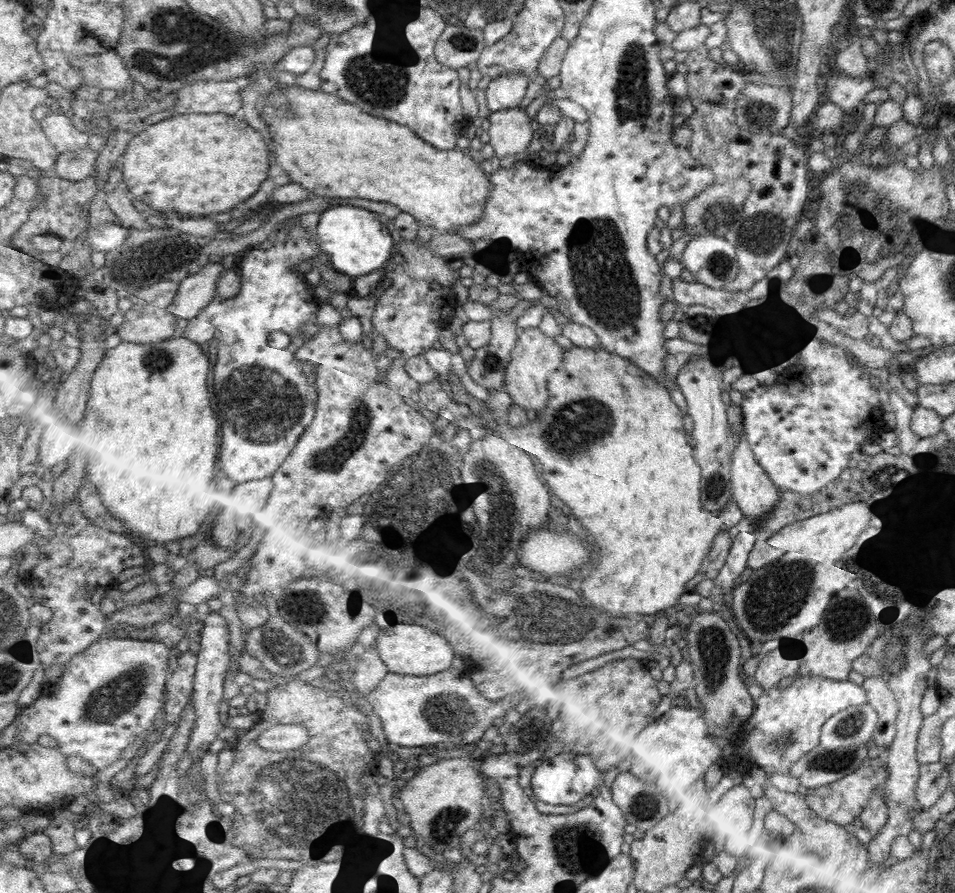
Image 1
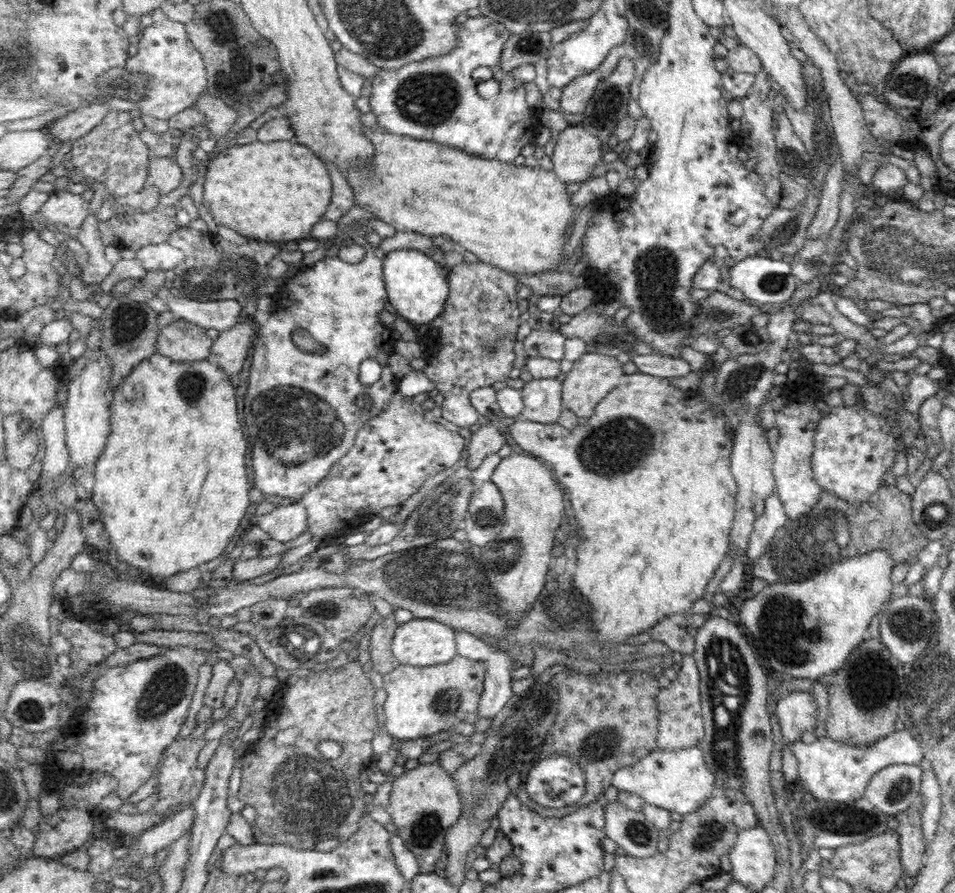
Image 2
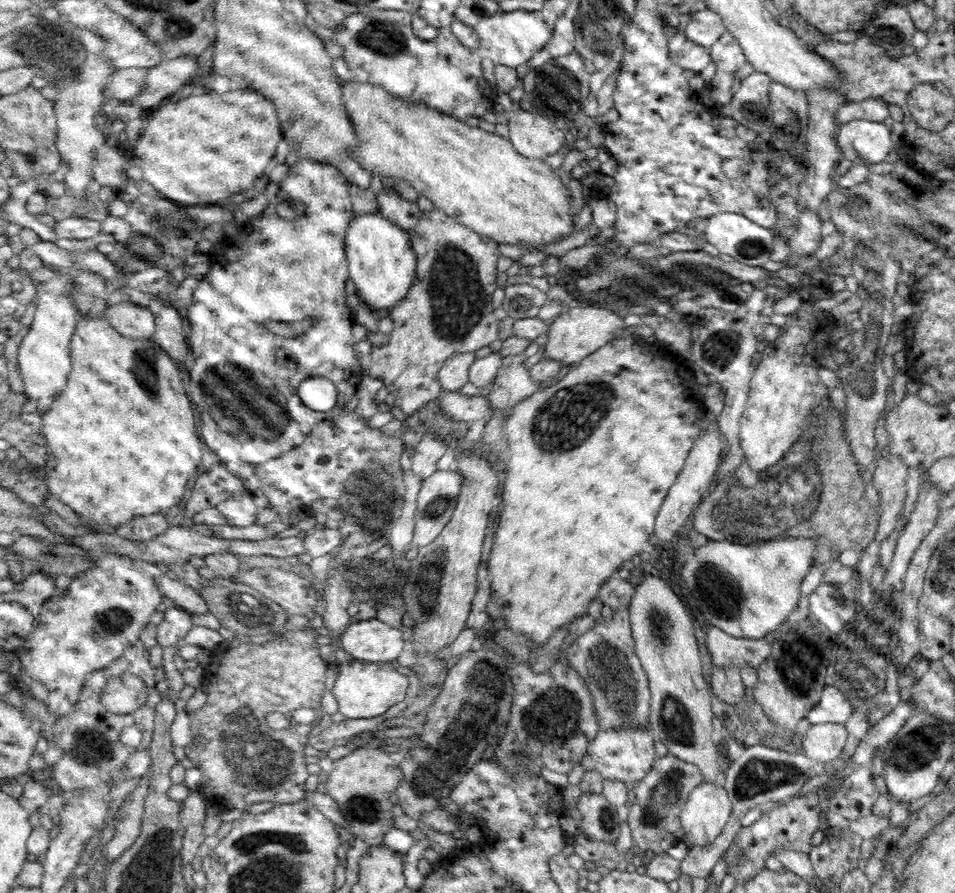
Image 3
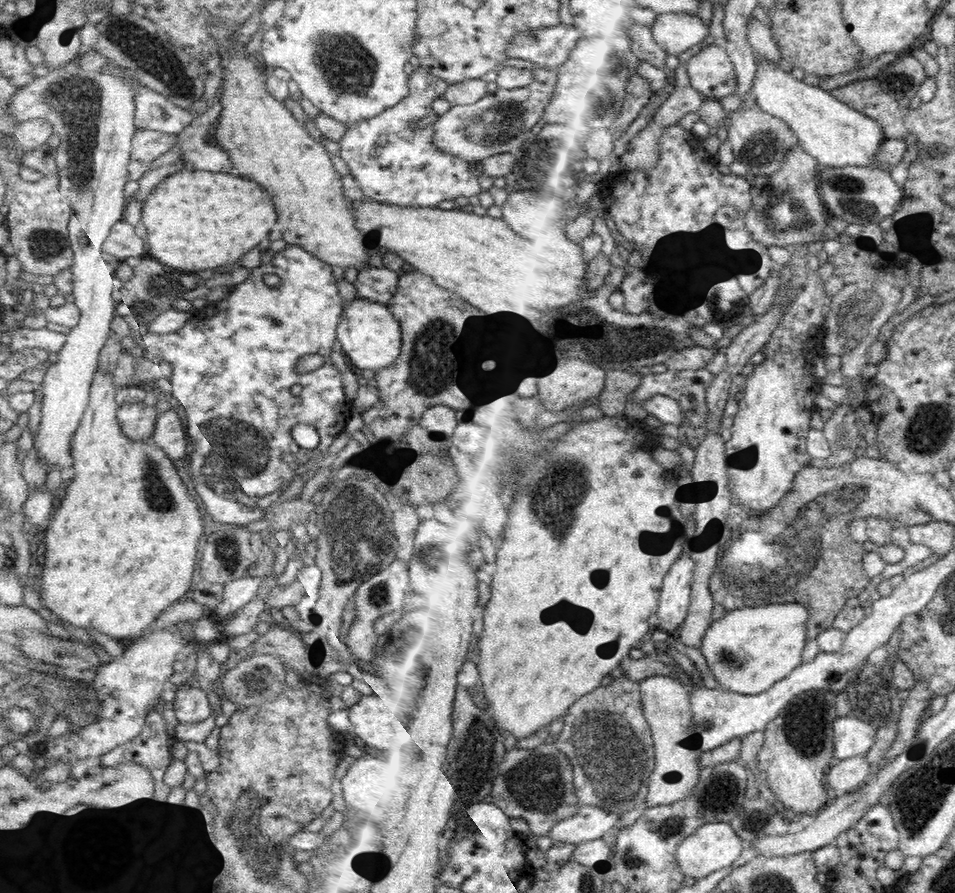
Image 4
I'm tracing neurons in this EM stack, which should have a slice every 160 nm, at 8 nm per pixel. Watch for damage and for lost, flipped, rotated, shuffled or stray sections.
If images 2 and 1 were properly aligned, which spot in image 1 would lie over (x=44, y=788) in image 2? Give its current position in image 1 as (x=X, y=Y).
(x=6, y=767)

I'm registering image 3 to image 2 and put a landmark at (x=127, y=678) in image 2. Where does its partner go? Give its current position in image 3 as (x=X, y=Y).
(x=65, y=607)

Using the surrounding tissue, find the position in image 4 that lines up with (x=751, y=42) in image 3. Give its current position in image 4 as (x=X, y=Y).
(x=758, y=87)

